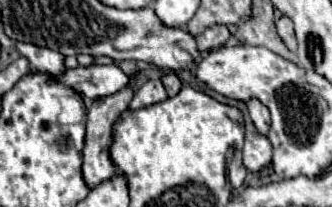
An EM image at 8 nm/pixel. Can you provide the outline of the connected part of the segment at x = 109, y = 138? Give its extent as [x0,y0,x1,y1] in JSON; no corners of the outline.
[83,73,137,187]

